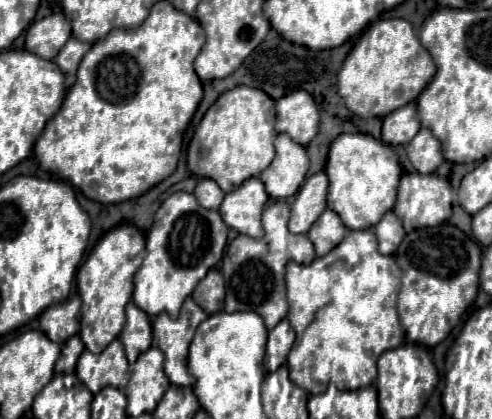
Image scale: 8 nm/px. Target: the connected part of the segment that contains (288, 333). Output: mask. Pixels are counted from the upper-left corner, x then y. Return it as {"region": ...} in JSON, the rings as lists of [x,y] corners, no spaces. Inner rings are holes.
{"region":[[[284,318],[274,330],[268,332],[268,344],[266,344],[266,356],[264,356],[264,368],[266,372],[274,372],[276,368],[286,364],[286,356],[294,344],[294,330]]]}

